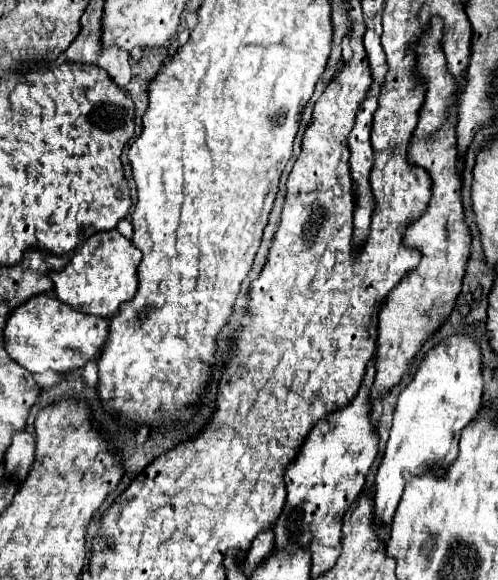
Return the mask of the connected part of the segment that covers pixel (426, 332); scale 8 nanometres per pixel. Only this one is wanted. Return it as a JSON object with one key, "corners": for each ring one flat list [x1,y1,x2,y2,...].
{"corners":[[433,18,429,30,421,36,421,42,417,44,417,68,419,74,427,80,427,94,425,94,425,104,421,108,419,114,419,124,417,130,413,134,411,146,409,146,409,162,417,164,421,168,425,168,433,180,433,196,429,202,427,212,409,226,409,230,405,232,405,244,419,244,419,250,423,254,421,264,417,266,417,270,413,270,409,276,405,276,399,286,395,286,381,310,379,310,379,338,377,338,377,354,375,354,375,362,377,362,377,372,375,372,375,382,371,388,371,404,375,404,377,400,383,400,401,380,403,376,411,370,411,364,417,356,417,352,421,350,421,346,433,338,433,334,441,328,441,324,449,318,449,314,453,312,455,300,461,292,461,280,465,276,465,266,467,266,467,258,469,258,469,244,471,244,471,234,469,228,463,220,463,204,461,204,461,174,457,170,457,138,455,138,455,114,457,110,453,108,453,112,447,112,449,106,453,106,455,100,455,80,451,78,451,74,447,72,445,66,445,54,441,52,441,18]]}

